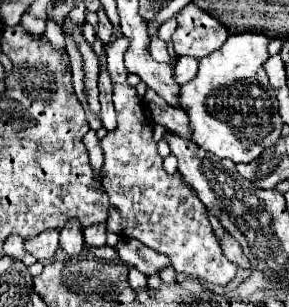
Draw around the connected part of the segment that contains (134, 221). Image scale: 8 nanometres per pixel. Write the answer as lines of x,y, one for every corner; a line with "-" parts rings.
126,38
114,40
106,50
108,72
114,86
112,100
118,118
118,128
100,140
100,148
104,152
102,186
110,200
106,220
108,230
116,232
118,236
138,238
148,248
168,256
176,272
188,274
202,282
226,286
236,276
238,266
226,260
206,218
204,204
198,200
198,196
188,190
180,174
170,176
162,168
162,158
152,138
152,124
146,116
146,110
138,104
136,88
126,82
128,70
122,62
122,54
126,52

